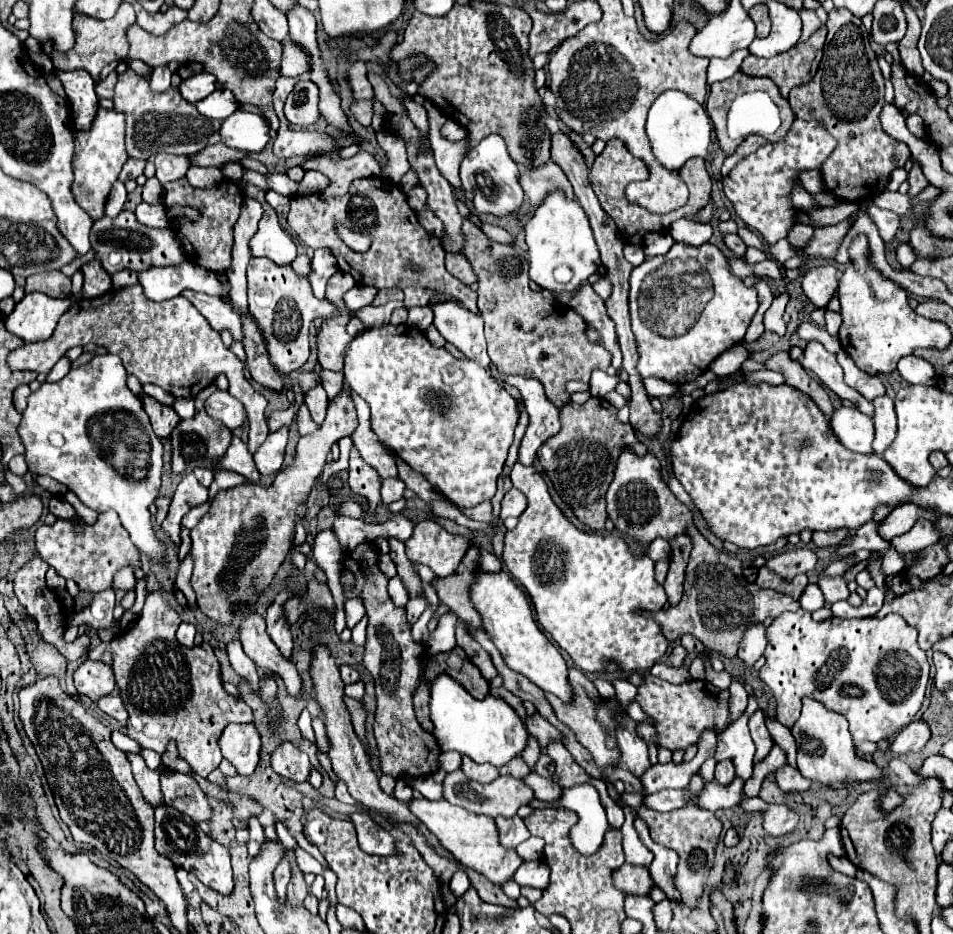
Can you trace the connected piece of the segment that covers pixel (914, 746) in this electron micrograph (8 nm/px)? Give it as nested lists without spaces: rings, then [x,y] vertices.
[[[921,719],[913,721],[897,733],[897,737],[891,743],[891,751],[895,755],[919,753],[925,747],[925,743],[929,741],[929,735],[931,735],[931,731],[925,721],[921,721]]]

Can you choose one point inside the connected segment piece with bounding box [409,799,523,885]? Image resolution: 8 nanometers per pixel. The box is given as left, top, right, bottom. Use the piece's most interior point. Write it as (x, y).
(472, 839)

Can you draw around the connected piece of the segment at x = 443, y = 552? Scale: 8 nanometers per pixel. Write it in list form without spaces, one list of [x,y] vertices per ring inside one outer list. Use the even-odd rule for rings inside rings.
[[[421,521],[413,527],[413,535],[407,539],[405,543],[407,547],[407,557],[413,561],[413,563],[423,563],[423,565],[429,565],[431,571],[439,577],[445,577],[445,575],[451,575],[459,561],[463,559],[469,543],[465,537],[459,537],[459,535],[451,535],[447,533],[443,527],[439,527],[437,523],[433,521]]]

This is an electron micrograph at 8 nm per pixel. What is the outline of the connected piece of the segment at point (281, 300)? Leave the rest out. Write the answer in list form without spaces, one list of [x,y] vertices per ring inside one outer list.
[[[253,257],[247,267],[249,283],[249,311],[263,331],[265,347],[271,359],[271,365],[279,375],[289,375],[305,365],[310,354],[309,329],[315,319],[335,317],[337,307],[327,299],[317,299],[311,291],[311,285],[305,277],[293,273],[289,265],[275,265],[271,259]]]

